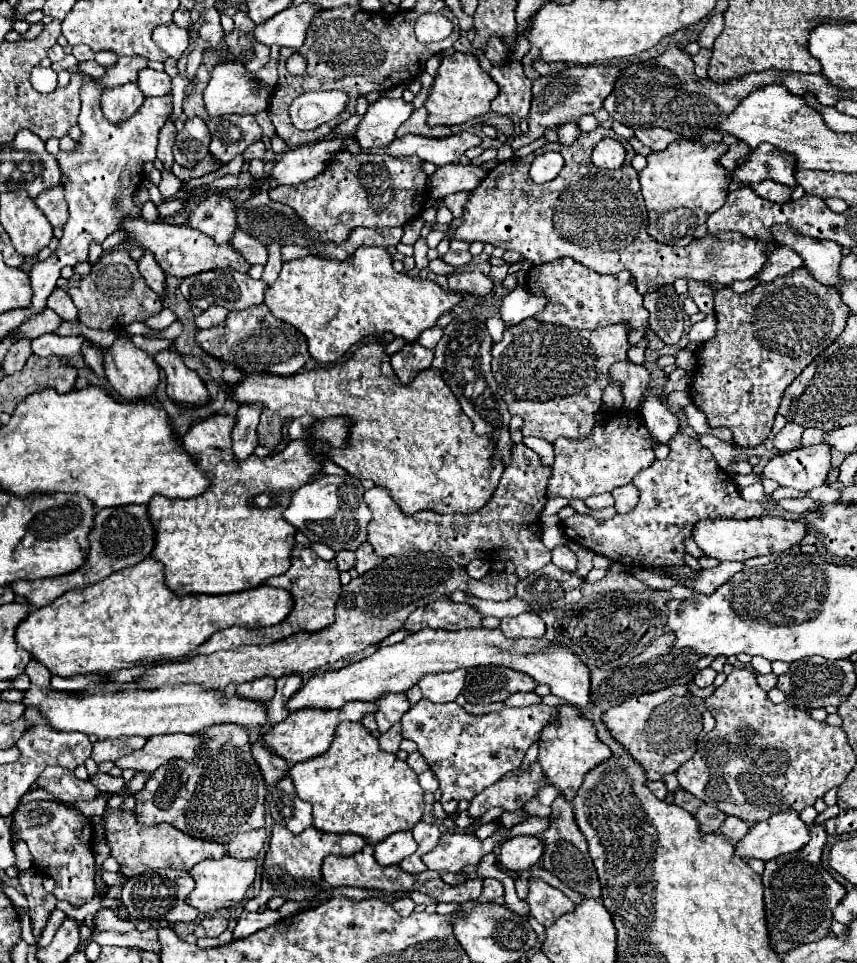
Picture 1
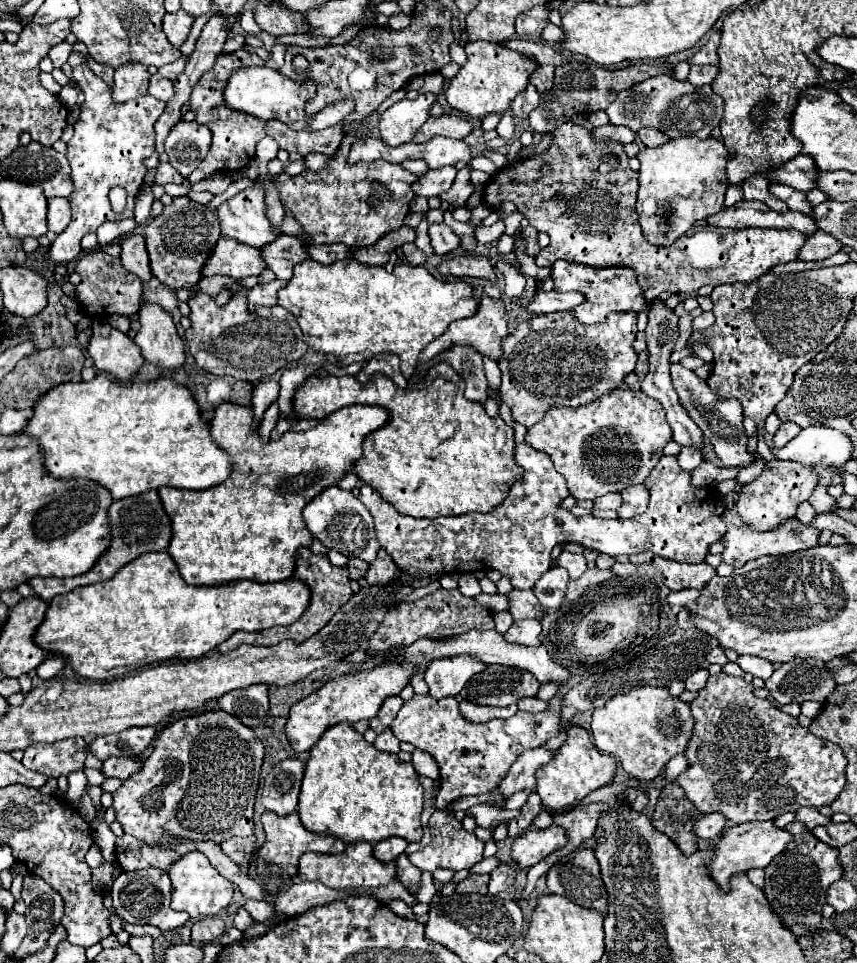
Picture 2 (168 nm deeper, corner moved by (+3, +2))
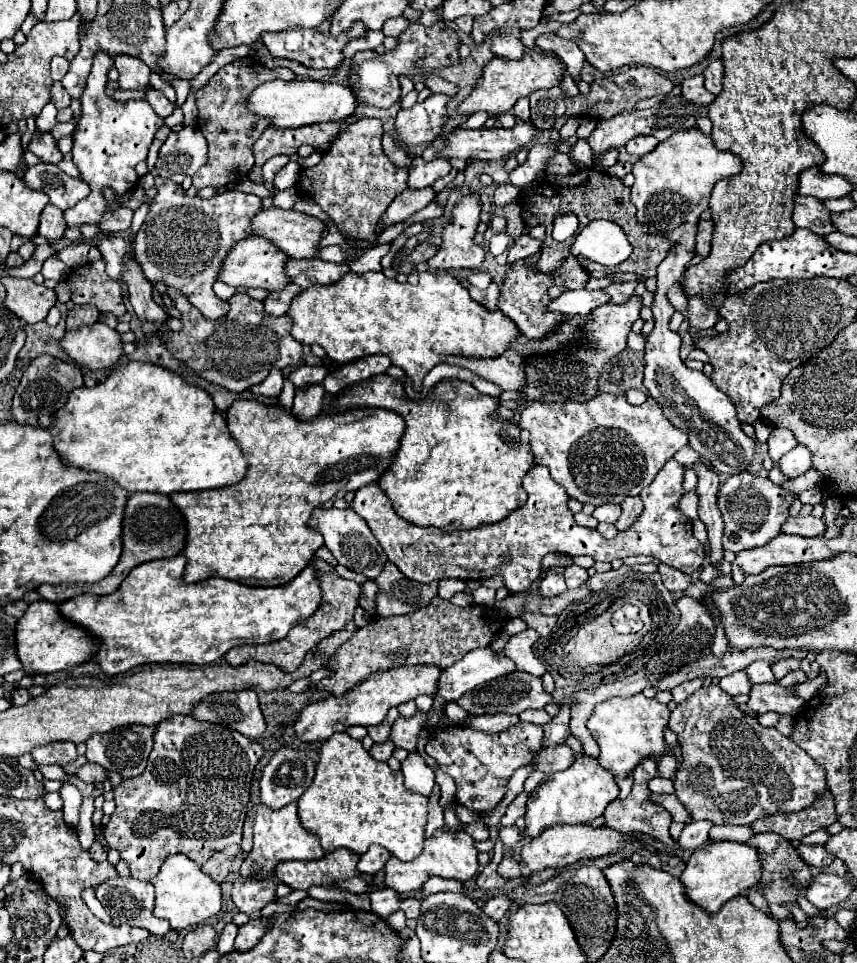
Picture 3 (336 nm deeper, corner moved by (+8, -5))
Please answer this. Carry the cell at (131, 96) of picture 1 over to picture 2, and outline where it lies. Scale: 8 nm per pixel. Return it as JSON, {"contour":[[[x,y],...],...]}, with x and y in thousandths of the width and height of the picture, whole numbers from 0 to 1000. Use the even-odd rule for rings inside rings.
{"contour":[[[148,65],[146,70],[134,72],[134,88],[132,88],[132,103],[144,107],[148,103],[158,103],[172,99],[174,74],[172,67],[165,65]]]}

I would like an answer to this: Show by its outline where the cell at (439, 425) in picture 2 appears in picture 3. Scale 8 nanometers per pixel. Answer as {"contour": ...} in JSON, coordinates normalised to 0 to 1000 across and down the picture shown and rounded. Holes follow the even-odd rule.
{"contour":[[[453,388],[434,390],[399,405],[387,413],[387,428],[408,424],[453,424],[467,430],[474,438],[467,463],[460,469],[455,484],[441,496],[441,505],[455,517],[462,534],[485,546],[506,546],[520,552],[548,550],[560,544],[576,544],[588,540],[590,534],[602,530],[614,521],[614,511],[609,507],[611,492],[623,484],[623,476],[616,461],[607,461],[607,447],[597,438],[581,438],[572,430],[579,426],[579,415],[560,409],[548,397],[534,393],[520,393],[511,397],[495,415],[478,415],[467,397]]]}

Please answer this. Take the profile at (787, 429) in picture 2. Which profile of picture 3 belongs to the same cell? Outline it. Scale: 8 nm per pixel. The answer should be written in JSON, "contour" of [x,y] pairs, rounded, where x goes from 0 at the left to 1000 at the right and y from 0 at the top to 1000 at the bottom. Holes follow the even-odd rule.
{"contour":[[[903,444],[898,455],[896,455],[896,474],[903,478],[903,480],[910,480],[910,476],[922,469],[926,463],[929,463],[929,455],[922,447],[917,444]]]}

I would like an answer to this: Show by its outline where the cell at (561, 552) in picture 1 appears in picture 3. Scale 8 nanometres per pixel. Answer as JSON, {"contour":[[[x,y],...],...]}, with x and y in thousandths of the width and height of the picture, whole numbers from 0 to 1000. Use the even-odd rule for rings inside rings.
{"contour":[[[665,586],[665,588],[658,590],[658,600],[660,600],[663,611],[672,611],[672,609],[677,609],[679,604],[684,604],[686,594],[684,594],[681,590],[672,588],[672,586]]]}

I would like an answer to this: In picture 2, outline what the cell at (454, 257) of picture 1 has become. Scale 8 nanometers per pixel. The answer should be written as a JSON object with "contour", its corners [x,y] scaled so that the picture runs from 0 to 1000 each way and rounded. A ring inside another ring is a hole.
{"contour":[[[503,232],[501,246],[503,246],[503,256],[510,265],[522,265],[536,256],[536,246],[519,232]]]}

